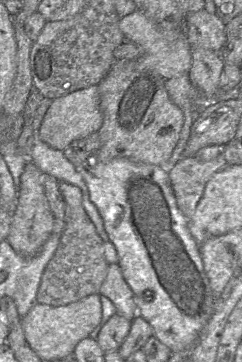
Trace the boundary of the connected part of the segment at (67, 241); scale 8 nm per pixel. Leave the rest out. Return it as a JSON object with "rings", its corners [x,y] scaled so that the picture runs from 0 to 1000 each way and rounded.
{"rings":[[[244,500],[244,525],[273,558],[269,630],[227,702],[174,757],[149,820],[153,837],[223,848],[409,812],[450,735],[430,710],[430,666],[343,575],[331,522],[269,500]]]}

